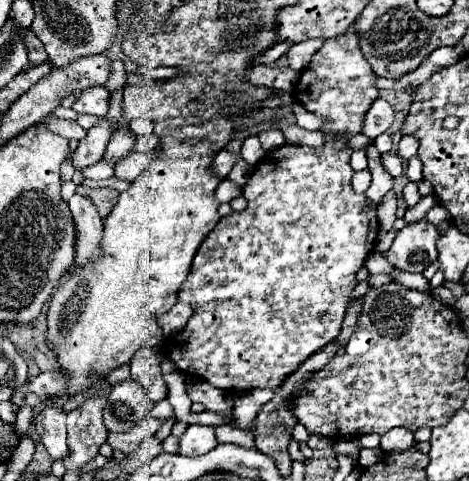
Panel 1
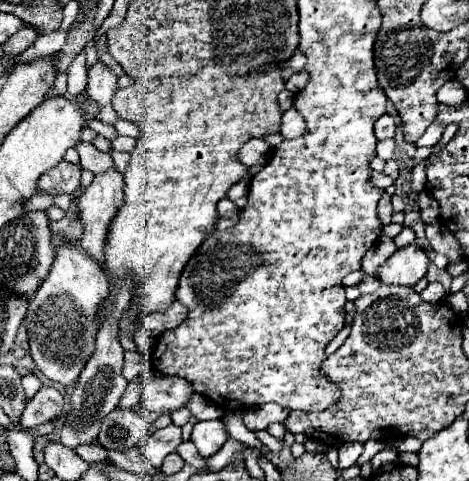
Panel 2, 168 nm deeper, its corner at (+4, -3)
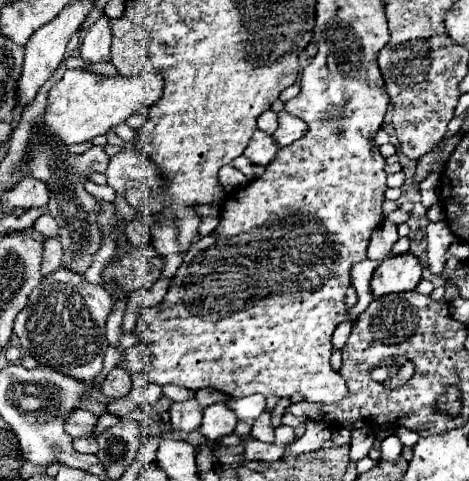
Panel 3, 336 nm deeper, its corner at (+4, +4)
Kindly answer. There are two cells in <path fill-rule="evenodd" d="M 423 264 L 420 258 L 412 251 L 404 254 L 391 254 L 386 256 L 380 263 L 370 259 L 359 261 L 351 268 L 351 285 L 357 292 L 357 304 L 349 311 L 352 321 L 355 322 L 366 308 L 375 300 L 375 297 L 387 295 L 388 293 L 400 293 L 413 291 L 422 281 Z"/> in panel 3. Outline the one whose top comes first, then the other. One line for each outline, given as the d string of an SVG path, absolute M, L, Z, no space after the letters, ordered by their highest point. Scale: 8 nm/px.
M412 251L391 254L381 260L371 278L371 292L375 297L388 293L413 291L422 281L423 264Z
M367 259L359 261L351 268L351 285L357 292L357 304L349 311L353 322L368 308L372 300L375 300L375 296L371 292L371 278L378 265L377 261Z

